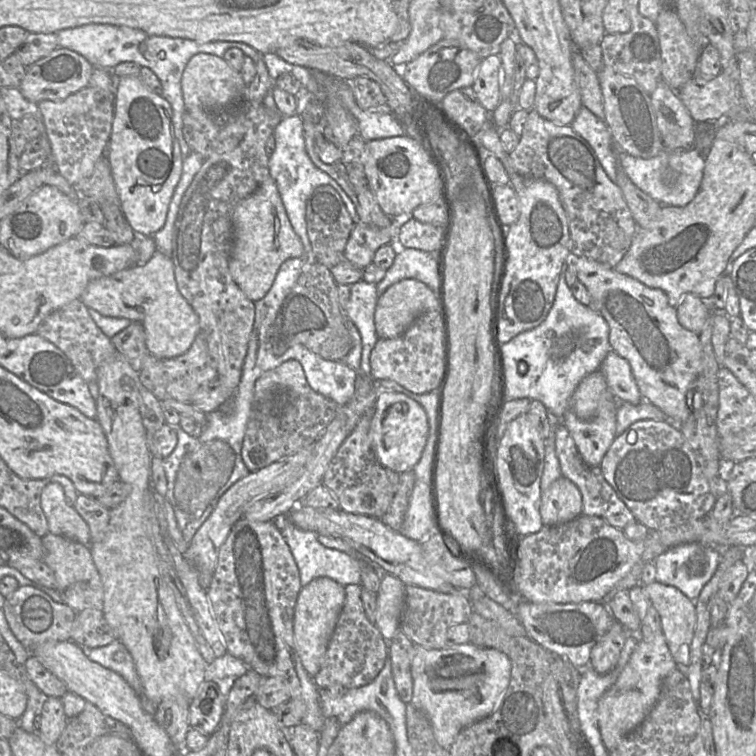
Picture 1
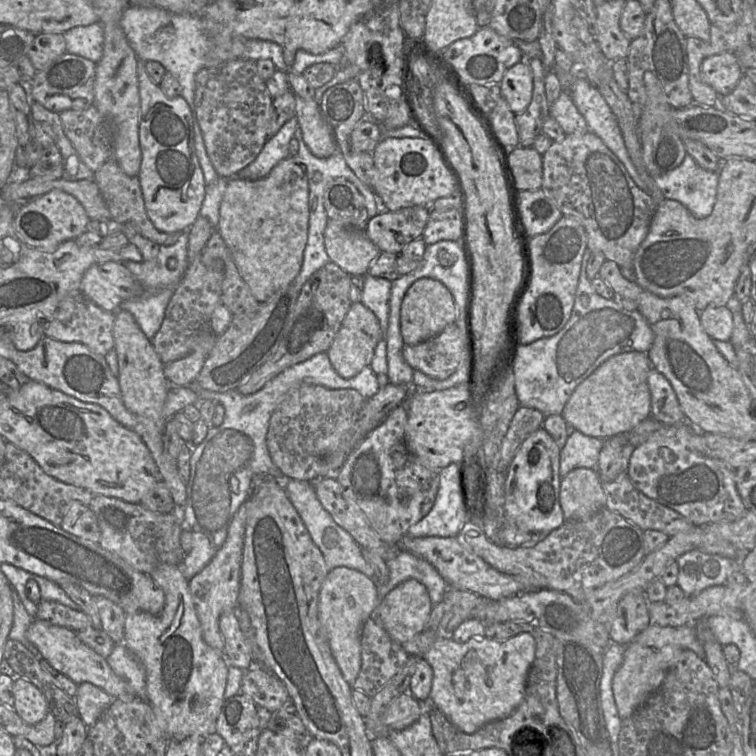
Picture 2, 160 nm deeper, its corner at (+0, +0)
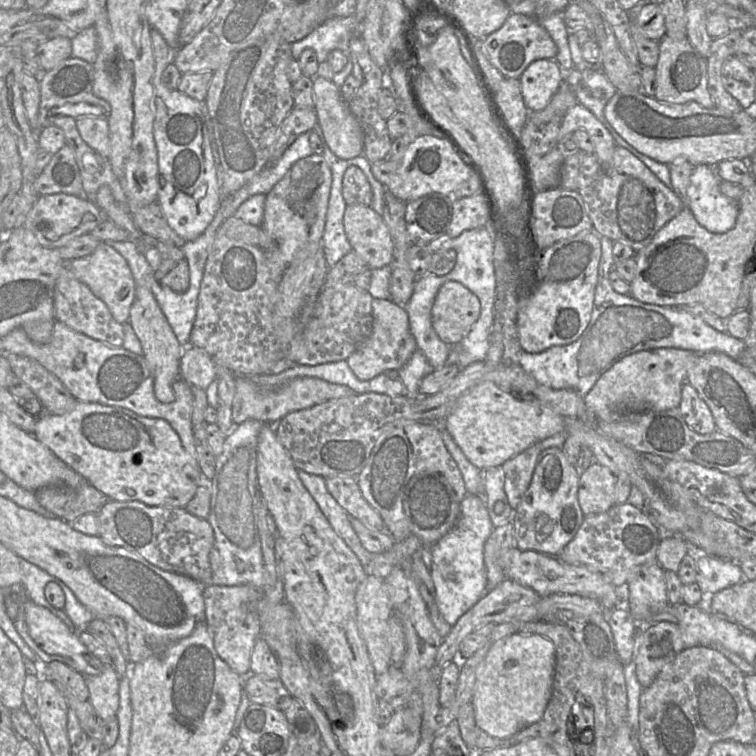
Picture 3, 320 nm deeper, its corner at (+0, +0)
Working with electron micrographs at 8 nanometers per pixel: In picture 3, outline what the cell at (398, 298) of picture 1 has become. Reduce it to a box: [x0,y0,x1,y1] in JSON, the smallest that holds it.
[431,282,481,345]

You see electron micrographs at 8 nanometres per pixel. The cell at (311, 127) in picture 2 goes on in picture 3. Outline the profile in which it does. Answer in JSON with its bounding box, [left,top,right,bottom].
[313,78,364,159]

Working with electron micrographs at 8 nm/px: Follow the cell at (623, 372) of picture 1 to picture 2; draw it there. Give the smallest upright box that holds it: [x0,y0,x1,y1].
[647,369,687,425]

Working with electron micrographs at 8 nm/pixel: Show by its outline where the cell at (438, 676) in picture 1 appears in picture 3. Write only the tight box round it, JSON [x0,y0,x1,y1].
[471,632,555,739]

